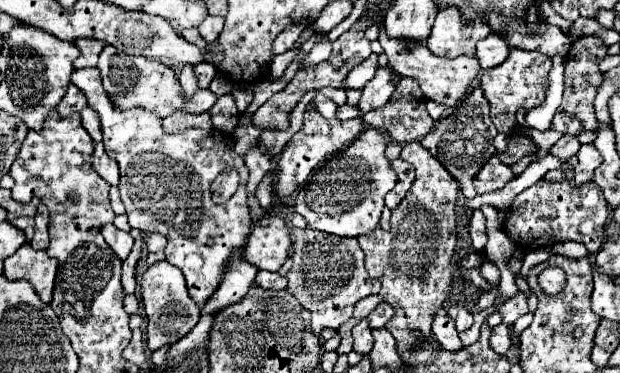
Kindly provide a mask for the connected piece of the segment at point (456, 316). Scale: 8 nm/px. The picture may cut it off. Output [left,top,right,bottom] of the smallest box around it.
[446,305,474,331]

